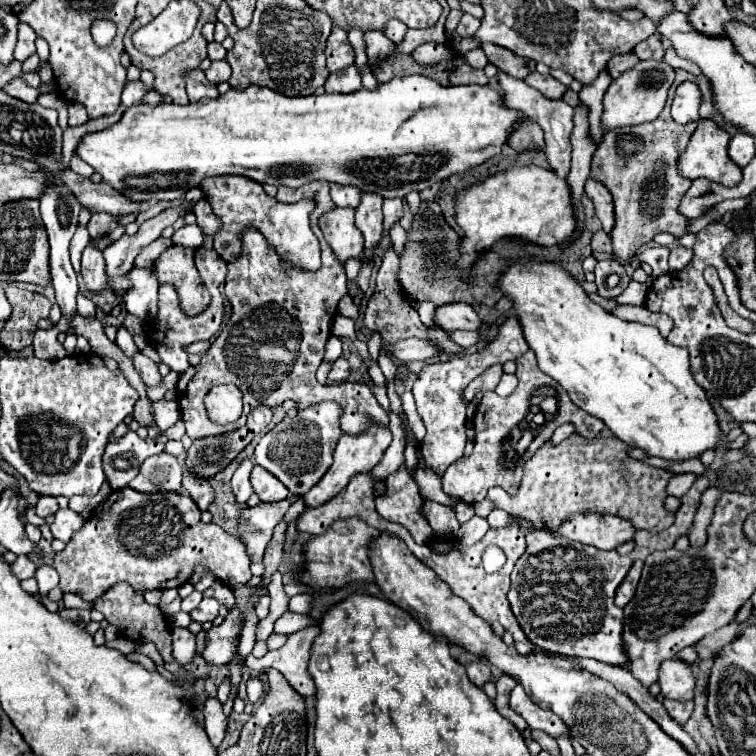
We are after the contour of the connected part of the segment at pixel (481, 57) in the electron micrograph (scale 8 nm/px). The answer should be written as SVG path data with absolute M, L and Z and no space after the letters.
M481 49L469 51L465 57L467 57L467 63L469 63L471 67L475 67L475 69L483 69L483 67L487 65L487 57L485 57L485 53L483 53Z

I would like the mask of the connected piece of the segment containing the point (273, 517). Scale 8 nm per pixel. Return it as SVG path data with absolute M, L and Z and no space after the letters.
M287 497L275 503L259 503L257 507L243 511L243 517L239 519L239 529L243 533L241 539L247 547L247 553L251 555L251 561L261 561L261 555L271 541L277 523L295 501L297 497Z

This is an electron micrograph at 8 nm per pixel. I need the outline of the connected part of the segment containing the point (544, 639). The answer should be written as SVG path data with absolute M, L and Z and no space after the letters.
M697 477L693 487L681 497L675 523L661 533L637 531L635 549L629 555L619 555L617 551L601 551L587 545L575 545L575 541L559 541L557 537L551 537L549 529L527 531L527 551L511 573L509 589L513 615L517 617L527 639L545 653L555 653L563 657L589 657L601 663L625 667L629 659L625 655L621 639L623 609L615 607L613 603L615 591L625 579L633 561L645 559L653 551L671 549L677 537L687 535L701 493L717 483L723 483L723 479L709 481L707 477Z

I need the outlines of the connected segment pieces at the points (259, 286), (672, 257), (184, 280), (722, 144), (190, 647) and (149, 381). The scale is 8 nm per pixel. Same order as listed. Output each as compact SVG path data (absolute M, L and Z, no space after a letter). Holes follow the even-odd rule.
M313 181L303 189L278 187L276 194L276 199L282 203L294 203L311 197L319 201L315 213L311 215L311 227L323 251L323 263L315 273L287 267L283 269L279 255L271 249L271 245L267 245L267 241L263 241L261 233L247 229L243 235L243 253L237 263L229 265L225 281L225 295L231 305L231 317L221 335L217 335L217 339L211 343L211 349L201 359L201 363L179 375L177 401L187 435L191 439L235 431L245 425L247 413L251 409L261 405L279 407L287 399L297 401L299 409L321 403L325 399L337 401L343 407L341 429L351 437L365 433L371 425L385 429L389 427L387 413L379 407L377 399L365 383L346 381L339 385L322 385L315 379L315 371L325 355L325 343L331 337L331 319L337 315L339 299L347 293L345 269L339 265L339 261L335 261L335 255L331 253L331 247L319 229L319 219L335 209L335 203L329 195L327 181ZM273 351L281 351L283 357L275 357ZM221 383L233 383L243 393L243 415L233 425L211 423L205 411L205 395L211 387Z
M673 245L671 247L671 253L669 253L669 267L671 267L671 271L685 269L689 265L691 257L693 257L691 249L685 249L681 245Z
M173 245L157 257L155 267L161 283L173 281L174 287L180 293L180 303L185 315L193 317L209 307L211 296L195 267L193 249Z
M703 119L699 123L699 127L695 129L693 137L691 137L691 145L687 145L687 149L683 151L683 157L679 159L679 169L685 177L689 179L697 179L697 177L705 177L711 181L717 181L721 185L733 187L741 181L741 167L735 165L731 161L731 157L727 155L727 145L729 145L731 137L727 131L723 131L715 121L711 119Z
M175 627L171 633L173 633L173 659L181 665L187 665L197 649L195 635L183 627Z
M143 353L133 355L133 367L139 371L139 375L143 377L147 387L157 387L161 383L161 375L159 375L157 365L149 357L145 357Z

